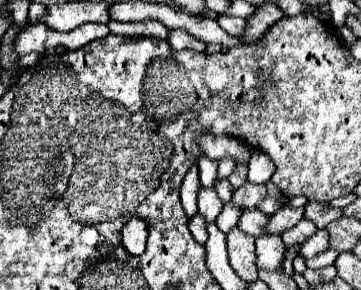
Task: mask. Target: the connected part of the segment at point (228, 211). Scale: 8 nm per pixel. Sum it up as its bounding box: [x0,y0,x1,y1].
[216,202,242,234]

